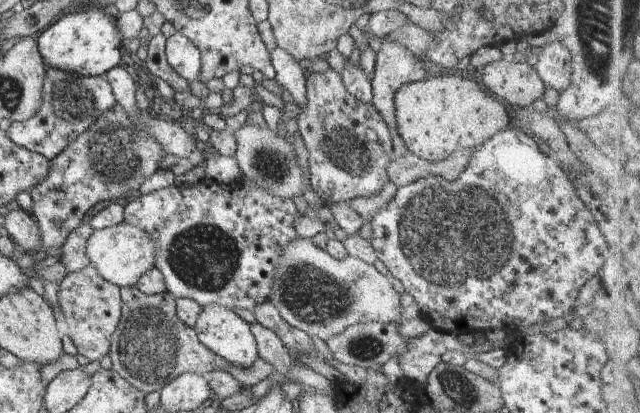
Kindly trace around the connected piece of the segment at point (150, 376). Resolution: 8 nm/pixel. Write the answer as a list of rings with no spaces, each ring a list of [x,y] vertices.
[[[133,285],[132,287],[121,287],[121,297],[121,319],[118,321],[117,329],[113,332],[108,357],[112,360],[112,368],[118,371],[118,376],[123,376],[132,388],[138,389],[138,392],[147,394],[160,391],[163,386],[184,373],[196,373],[197,375],[202,374],[202,376],[208,377],[212,371],[229,372],[232,376],[237,377],[247,391],[259,382],[266,380],[275,370],[269,362],[262,360],[260,355],[258,355],[254,364],[246,365],[246,368],[244,368],[230,364],[221,356],[207,349],[200,342],[195,329],[184,324],[178,318],[175,307],[176,298],[168,294],[168,292],[147,295],[140,292],[136,285]]]

